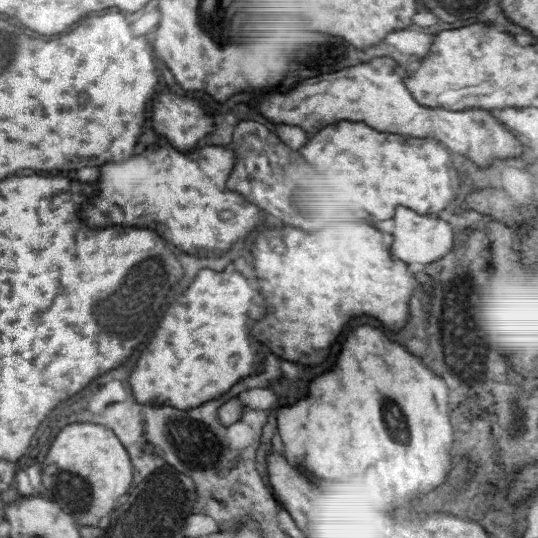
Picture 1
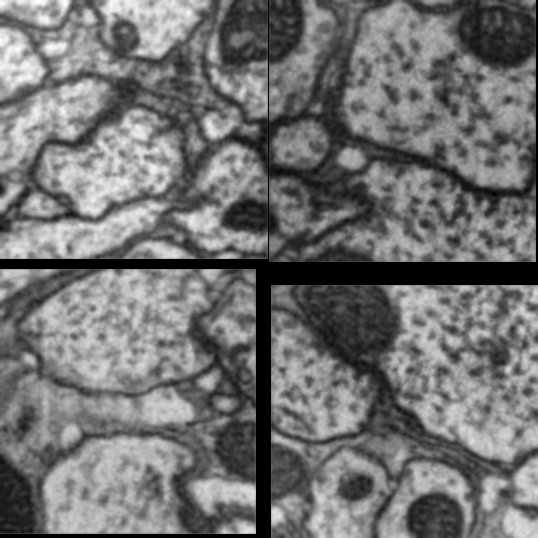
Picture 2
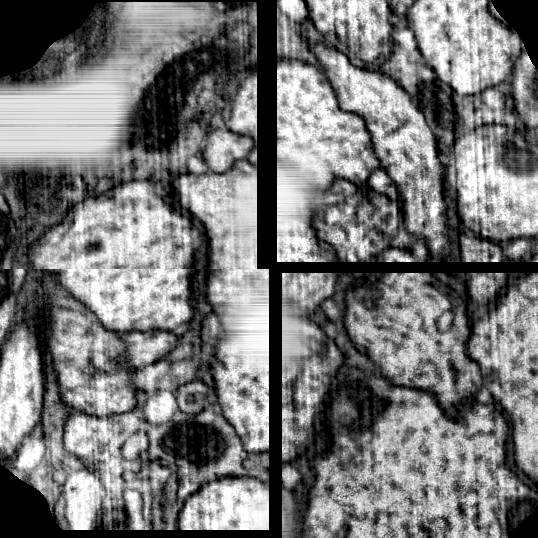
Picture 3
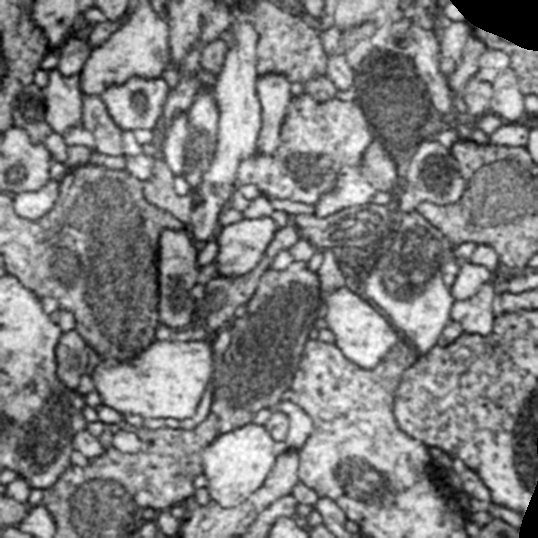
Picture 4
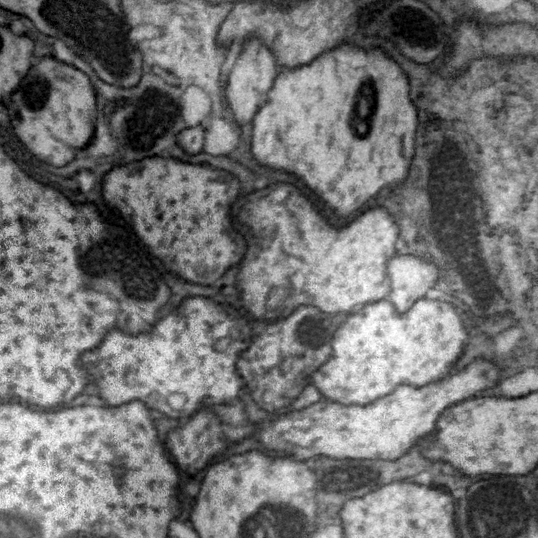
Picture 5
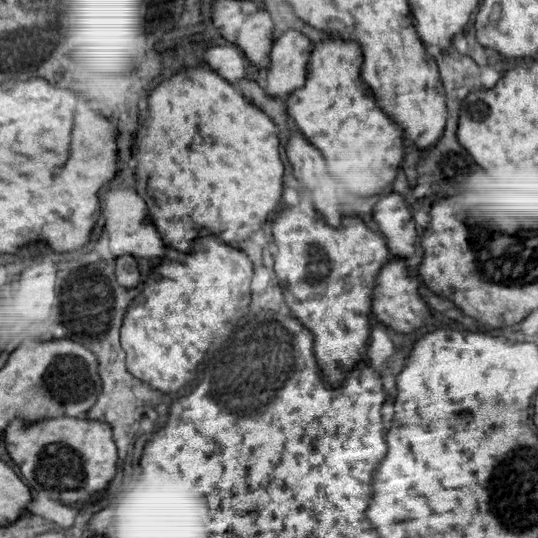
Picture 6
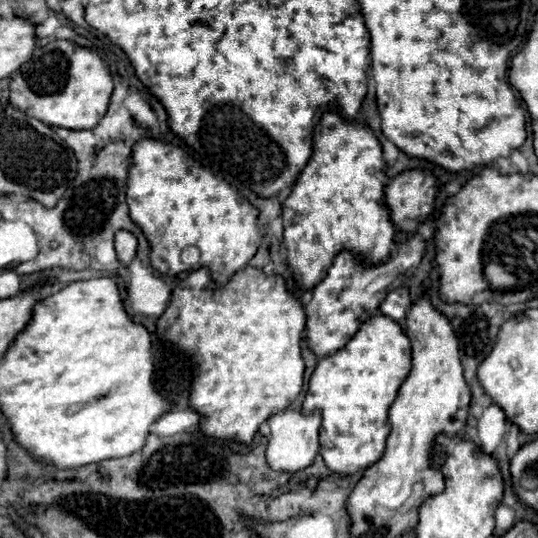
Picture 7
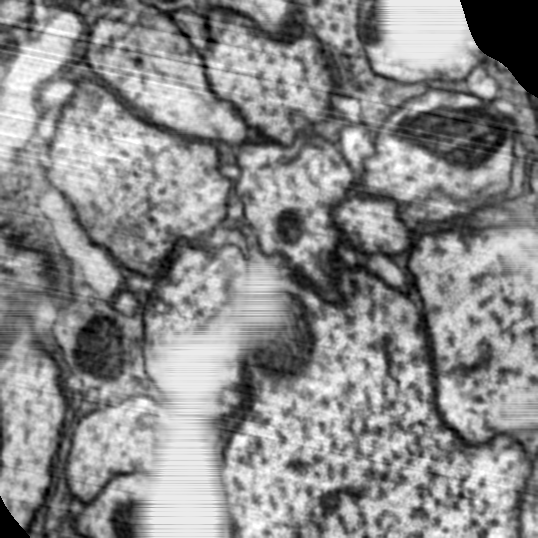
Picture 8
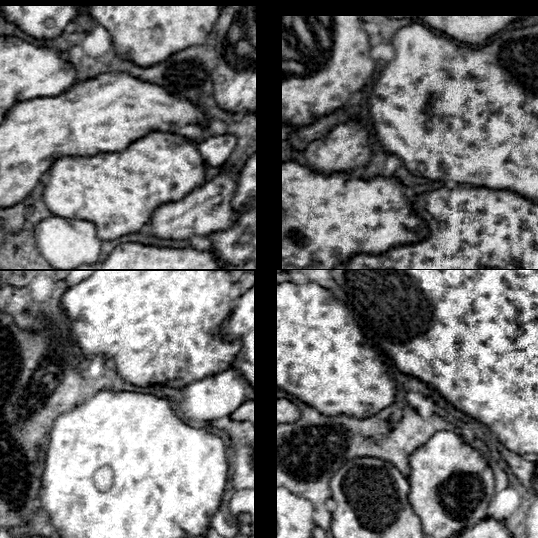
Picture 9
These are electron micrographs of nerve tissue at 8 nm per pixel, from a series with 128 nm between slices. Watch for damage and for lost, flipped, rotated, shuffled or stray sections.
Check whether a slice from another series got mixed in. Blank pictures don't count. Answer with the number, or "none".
4

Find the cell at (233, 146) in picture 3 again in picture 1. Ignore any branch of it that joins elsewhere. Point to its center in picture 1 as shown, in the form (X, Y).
(417, 240)

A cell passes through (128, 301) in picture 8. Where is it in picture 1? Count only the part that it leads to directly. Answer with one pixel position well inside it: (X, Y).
(228, 414)

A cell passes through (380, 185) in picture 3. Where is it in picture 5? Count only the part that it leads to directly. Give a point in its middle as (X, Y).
(310, 394)

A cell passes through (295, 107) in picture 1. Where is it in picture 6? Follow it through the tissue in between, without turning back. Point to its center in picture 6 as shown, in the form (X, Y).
(366, 6)

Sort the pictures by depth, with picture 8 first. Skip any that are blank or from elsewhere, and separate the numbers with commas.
8, 2, 6, 9, 7, 1, 5, 3

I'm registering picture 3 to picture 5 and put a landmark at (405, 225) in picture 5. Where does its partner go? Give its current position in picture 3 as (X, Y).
(159, 165)

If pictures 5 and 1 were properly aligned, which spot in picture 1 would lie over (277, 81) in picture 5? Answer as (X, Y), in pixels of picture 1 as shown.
(309, 453)

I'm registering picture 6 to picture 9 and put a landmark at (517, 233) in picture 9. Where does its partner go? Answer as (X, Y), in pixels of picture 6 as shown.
(346, 498)

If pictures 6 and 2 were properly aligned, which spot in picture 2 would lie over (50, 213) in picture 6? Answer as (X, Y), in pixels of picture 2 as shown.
(176, 476)

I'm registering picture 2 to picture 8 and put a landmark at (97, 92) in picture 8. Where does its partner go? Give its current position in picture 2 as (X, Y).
(14, 318)

